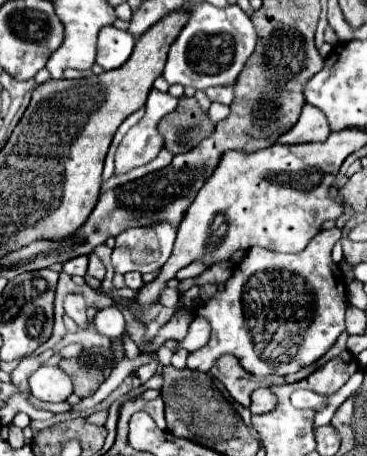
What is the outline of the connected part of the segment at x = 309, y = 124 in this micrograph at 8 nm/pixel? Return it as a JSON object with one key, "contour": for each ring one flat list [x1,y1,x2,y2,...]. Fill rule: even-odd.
{"contour":[[309,103,303,107,303,113,293,129,289,129,285,135,277,139,277,143,309,143,309,141,325,141,331,133,331,127,327,127,327,117]]}

